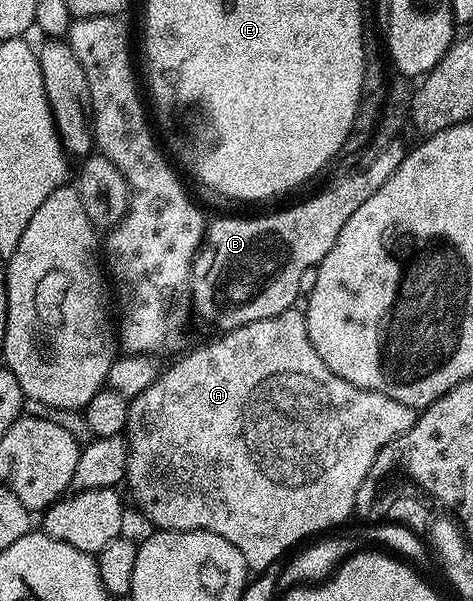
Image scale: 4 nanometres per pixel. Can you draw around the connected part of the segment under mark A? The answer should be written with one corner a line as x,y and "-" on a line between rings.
289,310
274,318
262,318
258,322
250,322
241,328
233,328
230,332
217,335
217,340
194,349
189,356
182,357
165,372
163,369
155,382
146,386
146,390
135,396
128,406
128,461
124,480
132,491
132,500
140,507
141,514
156,530
213,532
218,534
218,538
226,538
226,542
237,548
238,554
246,558
249,569
256,574
263,572
266,566
277,563
283,552
291,553
300,544
299,540
307,541
316,536
315,532
327,533
324,532
327,528
342,523
348,515
352,516
356,511
358,486
362,486
366,474
370,474
370,466
374,466
378,450
382,450
382,446
386,446
391,440
397,440
403,432
410,430
418,415
417,409
402,402
394,402
394,398
386,398
386,394
362,390
346,382
346,378
338,378
338,374
334,374
330,366
326,366
326,362
318,358
318,350
314,350
314,342
310,342
304,312
296,311

